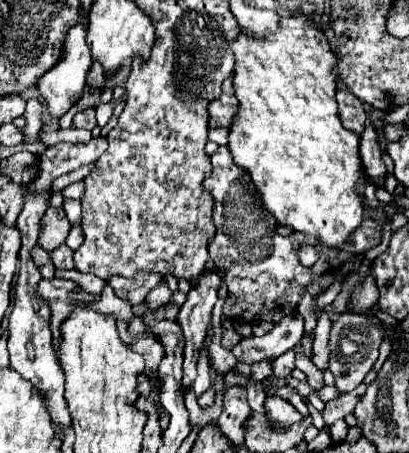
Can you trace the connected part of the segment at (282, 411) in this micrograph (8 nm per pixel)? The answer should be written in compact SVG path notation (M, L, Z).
M272 394L272 396L266 396L266 402L264 402L264 408L266 408L266 416L270 420L270 428L274 428L272 424L274 422L282 422L286 426L294 426L298 422L302 422L302 414L284 398L280 398L278 394Z

